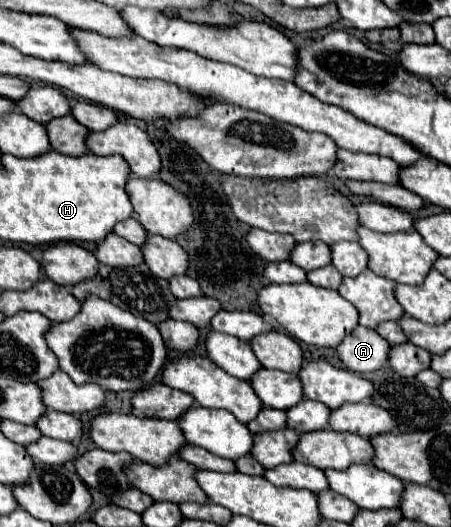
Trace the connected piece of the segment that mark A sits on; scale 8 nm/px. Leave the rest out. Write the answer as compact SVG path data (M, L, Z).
M357 326L337 346L337 354L341 362L351 372L357 372L357 374L375 372L381 366L385 366L389 360L389 350L391 350L391 344L385 342L385 338L381 338L375 330L365 326Z

